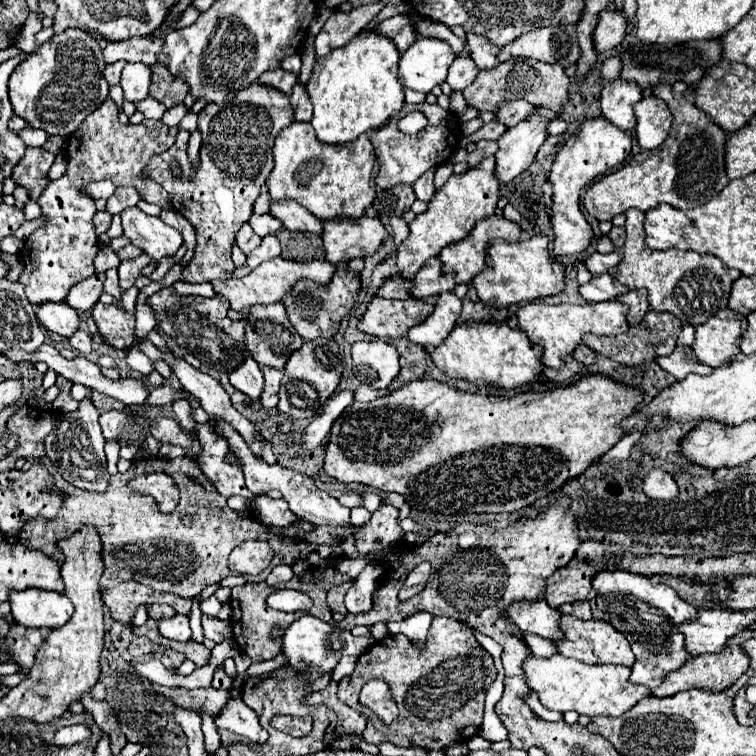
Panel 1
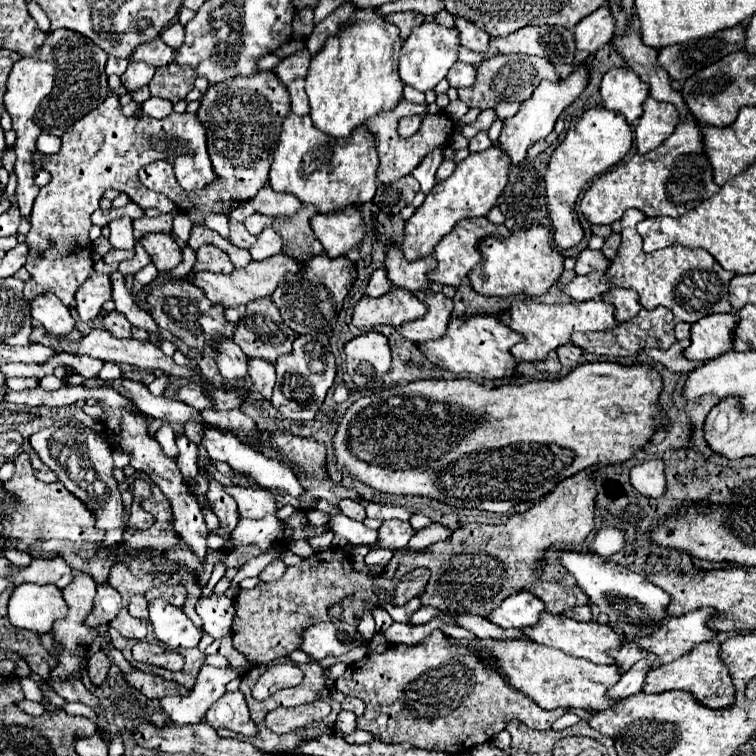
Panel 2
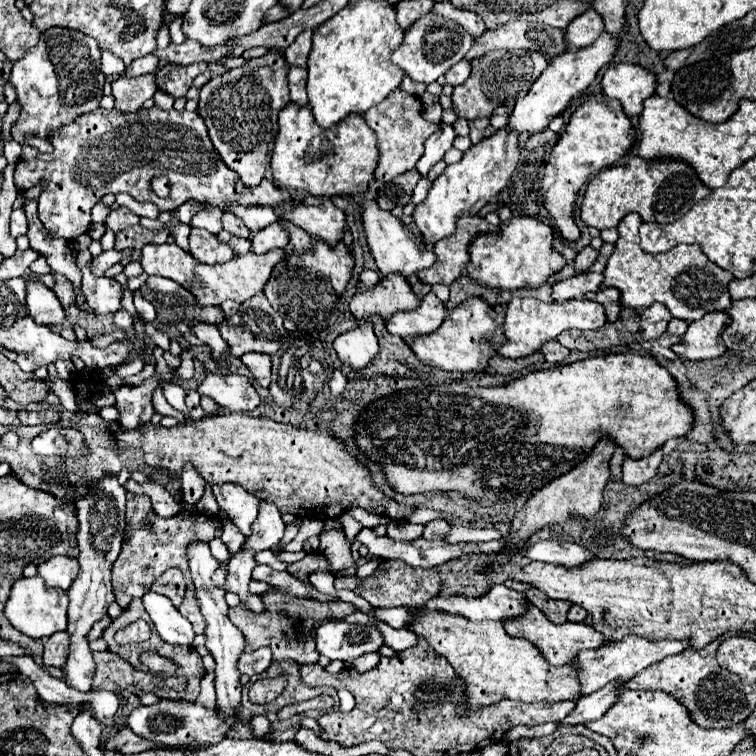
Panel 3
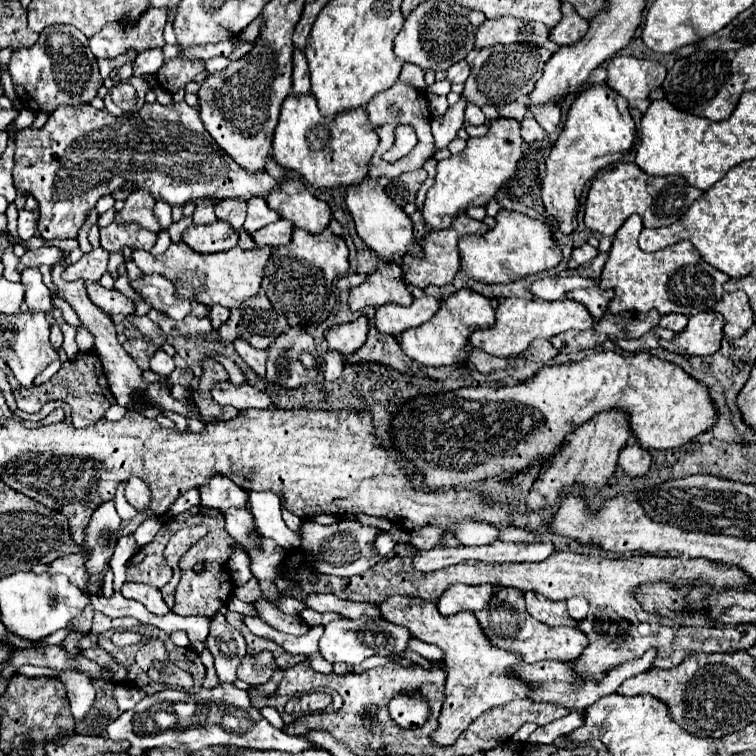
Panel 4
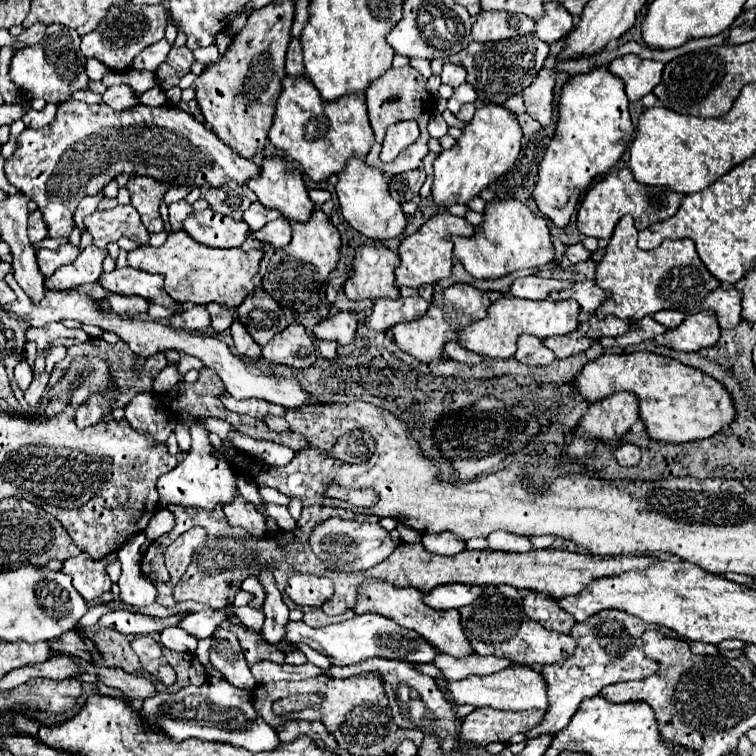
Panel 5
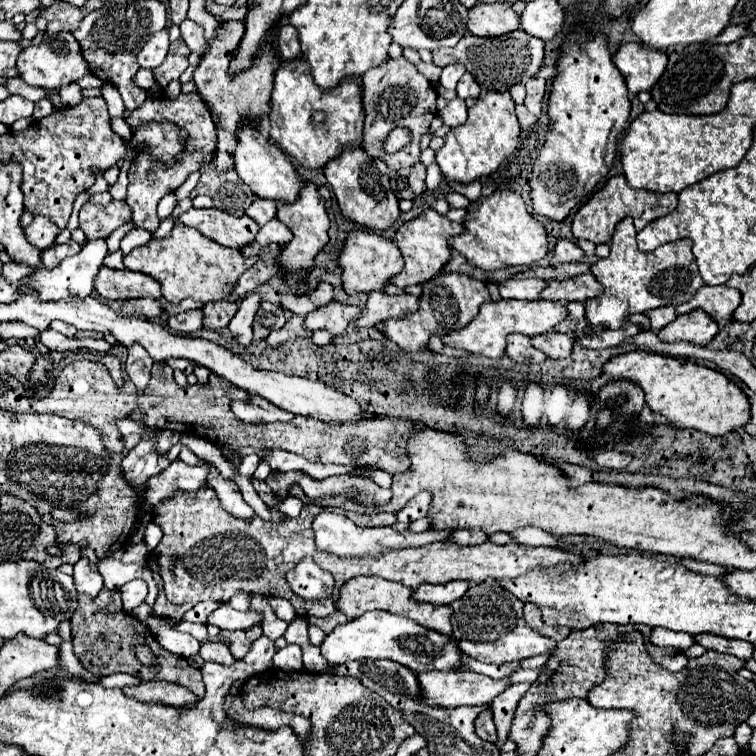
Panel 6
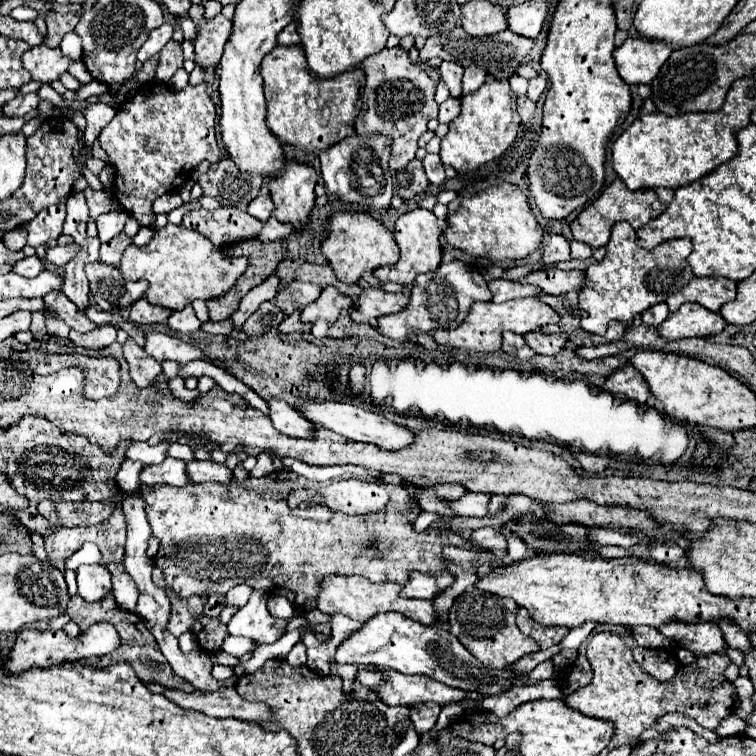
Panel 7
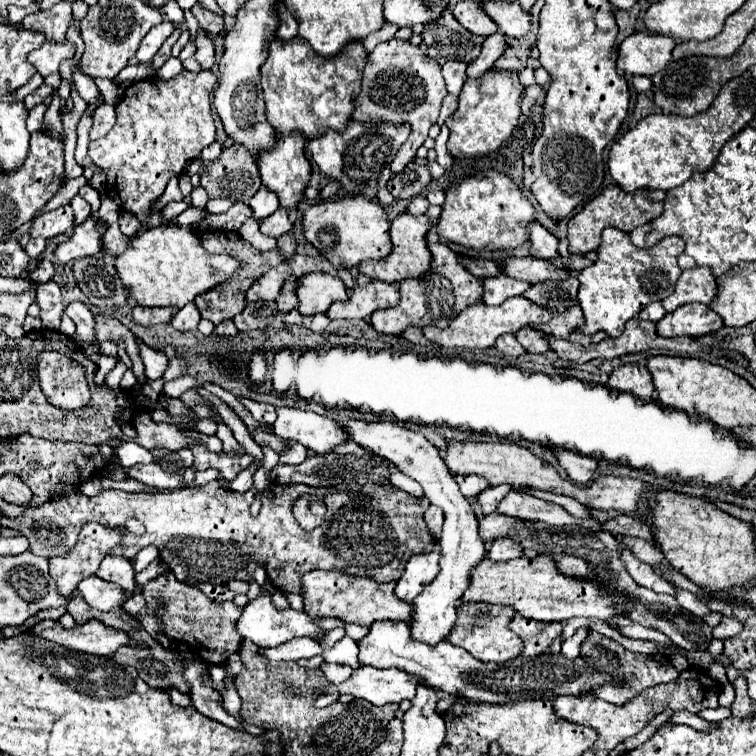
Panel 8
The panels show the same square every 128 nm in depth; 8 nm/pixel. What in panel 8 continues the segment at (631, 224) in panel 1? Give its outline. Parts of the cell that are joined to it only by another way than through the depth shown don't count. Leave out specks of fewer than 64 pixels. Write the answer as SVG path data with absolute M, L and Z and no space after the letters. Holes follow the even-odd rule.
M606 228L602 232L598 260L594 262L594 266L584 268L578 274L578 302L586 318L582 332L586 336L592 336L604 330L608 336L614 338L624 330L624 324L634 318L644 306L670 296L674 292L678 276L682 274L682 268L678 266L678 256L684 252L684 246L686 242L682 238L668 236L650 250L638 250L630 242L628 232L622 232L618 228Z

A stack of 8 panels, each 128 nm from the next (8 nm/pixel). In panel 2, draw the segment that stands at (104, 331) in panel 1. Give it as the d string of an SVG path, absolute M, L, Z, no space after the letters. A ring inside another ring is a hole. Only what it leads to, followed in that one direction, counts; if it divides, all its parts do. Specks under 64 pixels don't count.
M102 312L102 324L114 338L132 338L132 324L122 312Z

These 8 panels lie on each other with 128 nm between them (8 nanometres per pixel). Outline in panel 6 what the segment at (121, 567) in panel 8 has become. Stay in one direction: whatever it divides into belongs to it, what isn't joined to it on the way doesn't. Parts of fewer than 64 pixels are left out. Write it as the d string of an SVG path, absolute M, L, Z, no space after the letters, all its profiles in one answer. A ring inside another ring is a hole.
M144 580L126 582L120 588L120 594L122 594L122 606L126 610L132 610L132 608L136 608L138 604L142 604L146 600L146 596L148 596L148 584Z

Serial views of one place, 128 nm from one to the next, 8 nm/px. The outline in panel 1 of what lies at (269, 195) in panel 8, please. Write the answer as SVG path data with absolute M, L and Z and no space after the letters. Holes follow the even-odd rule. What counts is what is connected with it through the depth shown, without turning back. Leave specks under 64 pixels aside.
M272 214L252 216L252 218L248 220L248 224L252 226L252 230L254 230L260 238L264 238L264 236L268 236L268 234L274 234L274 232L278 232L278 230L282 228L282 222L280 222L278 218L274 218Z

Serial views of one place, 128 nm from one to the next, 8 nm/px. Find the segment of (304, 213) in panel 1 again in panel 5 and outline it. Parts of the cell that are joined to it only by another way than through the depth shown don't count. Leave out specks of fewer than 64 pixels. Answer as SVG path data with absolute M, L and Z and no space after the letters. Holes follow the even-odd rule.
M68 100L68 102L64 102L64 104L58 104L56 118L54 118L50 124L46 124L44 128L38 128L38 130L26 128L26 130L18 136L18 148L16 148L14 156L12 156L10 160L6 160L6 178L8 178L8 182L10 182L12 186L18 186L18 190L20 190L22 194L30 196L30 198L38 204L38 208L40 208L40 212L42 212L42 216L44 216L44 222L46 222L46 226L48 226L48 238L66 238L66 236L70 236L72 230L74 230L74 210L76 210L76 206L80 204L80 200L86 198L86 196L100 194L100 192L104 190L104 186L106 186L110 180L114 180L118 174L122 174L122 172L128 174L128 176L132 176L132 174L134 174L134 176L150 176L150 178L154 178L154 180L158 180L158 182L164 182L164 184L168 184L168 186L190 186L190 188L202 188L202 186L206 186L206 188L220 188L220 186L228 184L230 180L234 180L234 182L238 182L238 184L246 184L248 180L260 176L260 166L258 166L254 160L244 160L242 156L238 156L236 152L232 152L232 148L228 148L224 142L220 142L220 138L218 138L214 132L210 132L204 122L198 122L192 114L184 112L184 110L178 108L178 106L162 104L162 106L158 106L158 108L150 108L150 106L138 104L136 108L132 108L132 110L128 110L128 112L126 112L126 110L116 112L116 110L112 110L112 108L110 108L108 104L104 104L104 102L90 106L90 104L80 102L80 100Z

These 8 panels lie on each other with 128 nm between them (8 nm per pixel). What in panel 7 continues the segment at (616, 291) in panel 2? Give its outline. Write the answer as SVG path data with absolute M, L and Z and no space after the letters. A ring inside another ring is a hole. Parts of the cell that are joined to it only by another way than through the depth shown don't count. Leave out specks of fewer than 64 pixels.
M550 268L550 270L532 272L532 274L524 276L522 282L538 286L538 288L542 288L542 292L546 292L550 296L558 296L558 294L572 292L572 290L580 292L584 288L584 282L586 282L586 274L580 270L564 272L558 268Z

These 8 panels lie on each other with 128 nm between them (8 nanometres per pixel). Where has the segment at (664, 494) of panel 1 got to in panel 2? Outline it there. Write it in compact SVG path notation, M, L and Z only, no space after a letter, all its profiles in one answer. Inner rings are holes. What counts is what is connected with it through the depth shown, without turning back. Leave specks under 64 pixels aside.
M648 460L630 470L630 484L646 498L660 498L666 494L666 476L662 460Z

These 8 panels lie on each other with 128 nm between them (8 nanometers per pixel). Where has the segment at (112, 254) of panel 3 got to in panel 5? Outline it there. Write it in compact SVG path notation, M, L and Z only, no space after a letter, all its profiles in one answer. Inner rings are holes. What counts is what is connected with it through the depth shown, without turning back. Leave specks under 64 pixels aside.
M96 246L84 248L78 258L72 264L66 264L64 268L58 268L44 286L47 290L60 290L60 288L72 288L86 282L96 282L102 274L102 260L106 258L106 250L100 250Z

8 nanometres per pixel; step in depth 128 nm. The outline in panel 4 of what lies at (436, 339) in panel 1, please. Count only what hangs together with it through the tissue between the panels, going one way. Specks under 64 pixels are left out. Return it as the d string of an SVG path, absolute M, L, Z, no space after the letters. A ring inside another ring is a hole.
M422 296L414 300L410 306L386 304L376 310L376 328L380 332L400 336L404 330L416 328L434 318L440 302L432 296Z

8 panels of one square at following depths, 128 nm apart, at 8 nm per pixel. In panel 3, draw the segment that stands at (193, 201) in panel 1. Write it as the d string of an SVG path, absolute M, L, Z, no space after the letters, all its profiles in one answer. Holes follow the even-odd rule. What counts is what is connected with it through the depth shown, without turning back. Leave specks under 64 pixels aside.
M278 50L254 58L224 76L212 78L200 90L198 112L208 126L210 140L220 152L222 162L232 168L246 186L254 188L262 182L264 170L272 160L272 144L278 134L278 114L288 100L288 66ZM156 176L156 178L150 180L150 184L152 184L152 190L154 190L158 196L162 196L162 198L170 196L170 180L168 180L166 176ZM206 230L190 232L190 252L200 264L224 264L234 256L228 244L218 242L216 236Z

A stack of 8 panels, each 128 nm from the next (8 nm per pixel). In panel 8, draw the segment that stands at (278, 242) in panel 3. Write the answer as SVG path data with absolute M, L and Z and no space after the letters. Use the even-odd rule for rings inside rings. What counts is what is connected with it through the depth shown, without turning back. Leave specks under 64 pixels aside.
M278 208L278 212L274 212L272 216L260 222L260 232L272 238L280 238L290 230L292 230L292 222L288 220L288 212L284 212L284 208Z

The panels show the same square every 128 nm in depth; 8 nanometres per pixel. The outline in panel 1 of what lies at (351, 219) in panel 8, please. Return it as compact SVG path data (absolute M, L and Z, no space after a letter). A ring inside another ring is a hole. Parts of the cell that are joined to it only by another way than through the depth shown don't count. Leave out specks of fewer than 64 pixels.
M374 298L368 304L368 310L362 316L358 328L378 338L398 340L404 338L412 326L428 318L432 312L434 312L432 304L426 304L424 300L416 298L408 300Z

